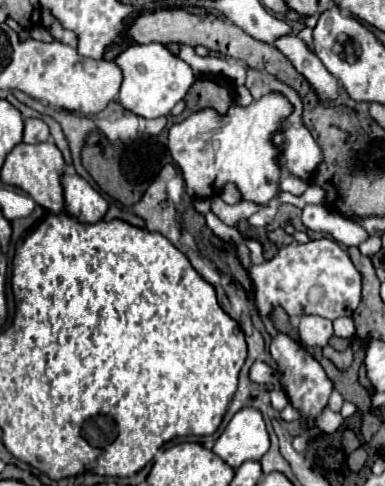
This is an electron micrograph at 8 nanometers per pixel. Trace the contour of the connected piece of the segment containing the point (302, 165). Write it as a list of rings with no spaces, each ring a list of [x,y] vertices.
[[[285,127],[281,133],[275,135],[275,143],[285,143],[285,155],[281,155],[279,161],[289,173],[297,177],[309,177],[315,171],[315,167],[319,167],[319,163],[323,161],[319,145],[305,127]]]

